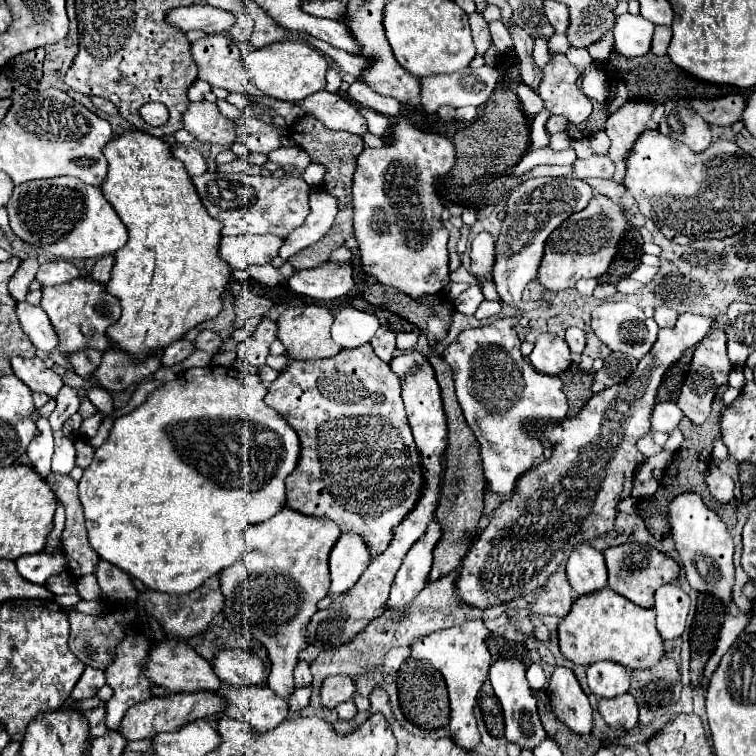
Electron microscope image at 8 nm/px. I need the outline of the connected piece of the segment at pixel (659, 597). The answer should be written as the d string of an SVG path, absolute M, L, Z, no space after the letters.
M669 583L655 591L657 629L663 639L673 639L684 633L689 612L689 595L677 585Z

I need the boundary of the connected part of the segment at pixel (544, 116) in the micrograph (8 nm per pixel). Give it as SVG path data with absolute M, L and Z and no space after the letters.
M543 109L531 123L531 149L543 149L549 145L549 135L545 131L545 121L549 119L549 111Z

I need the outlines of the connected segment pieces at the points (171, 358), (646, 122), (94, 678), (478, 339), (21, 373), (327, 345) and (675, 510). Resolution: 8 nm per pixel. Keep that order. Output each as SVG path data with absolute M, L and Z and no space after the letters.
M179 339L175 343L171 343L163 355L161 355L161 365L163 367L173 367L173 365L179 365L183 359L187 359L189 355L193 353L193 343L185 341L185 339Z
M629 99L617 113L607 119L605 133L611 139L609 157L623 161L643 131L657 129L651 119L655 103L649 99Z
M85 667L81 679L77 681L77 685L73 687L71 699L73 701L83 701L89 697L95 697L97 691L105 685L105 671L101 669L93 669L93 667Z
M505 317L485 327L467 329L443 353L443 359L453 369L463 415L481 445L487 485L501 495L511 495L517 479L543 455L543 443L539 443L539 437L531 429L545 421L561 421L567 415L563 381L535 371L523 359L519 351L521 341L515 331L517 323L519 317Z
M13 357L11 359L11 367L13 367L15 375L31 391L41 391L41 393L47 393L49 397L55 397L59 393L59 389L63 387L61 377L53 369L47 369L45 363L41 359L37 359L37 357L33 357L31 361Z
M323 305L289 307L281 313L281 317L275 323L277 323L277 339L285 345L287 355L293 359L315 359L315 357L323 359L333 357L341 351L341 347L337 347L329 335L333 325L333 313Z
M695 491L681 493L671 501L667 521L689 585L697 591L717 595L727 603L731 599L735 571L733 571L733 539L725 523L715 515L715 511L711 511L705 505L705 501Z

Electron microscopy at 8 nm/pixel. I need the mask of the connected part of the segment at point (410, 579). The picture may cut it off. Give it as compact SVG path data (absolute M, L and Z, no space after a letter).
M431 523L427 533L409 549L391 585L391 593L385 607L387 611L393 613L405 611L405 607L409 607L409 603L413 603L413 599L427 585L427 575L433 563L433 547L439 537L441 537L441 525Z

